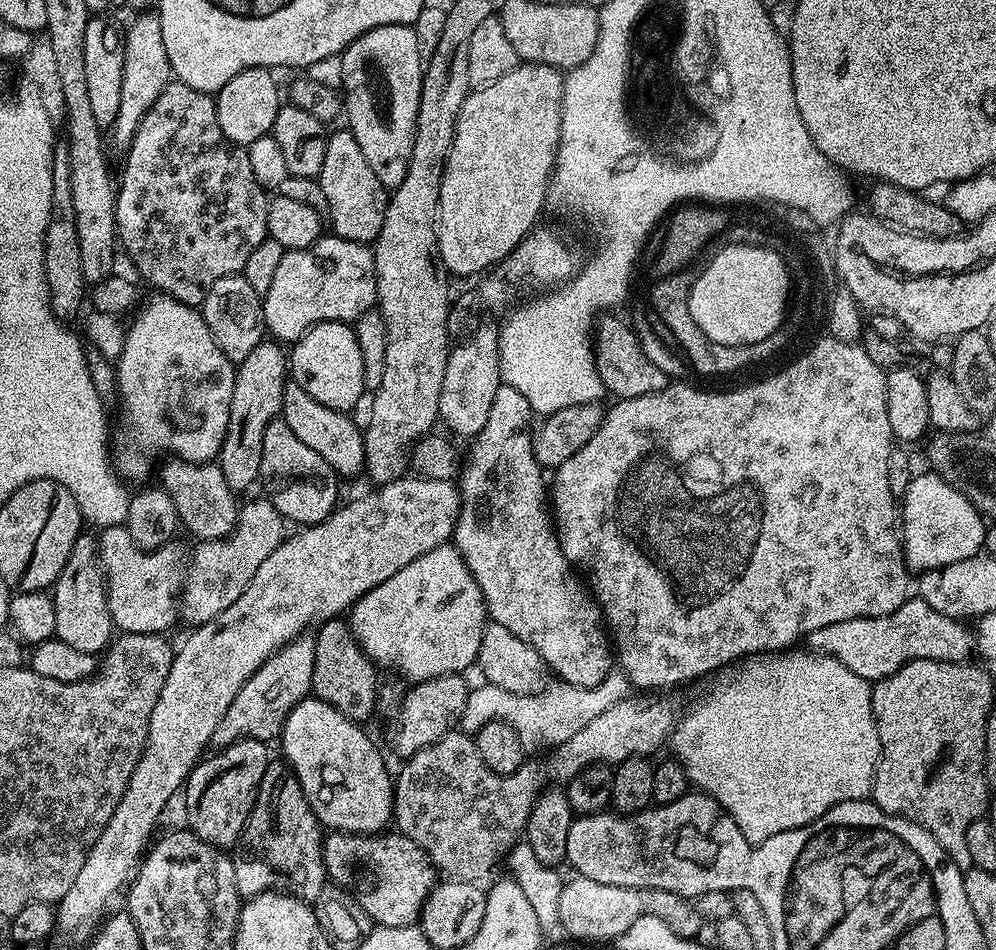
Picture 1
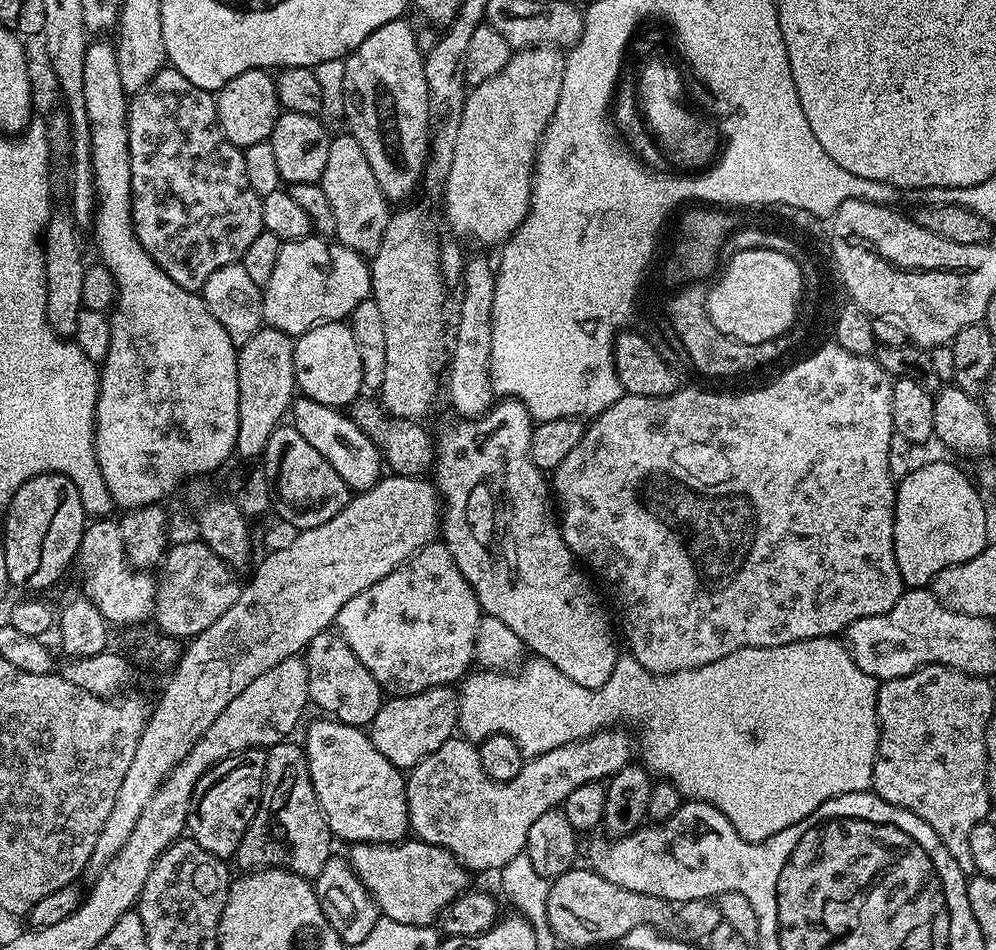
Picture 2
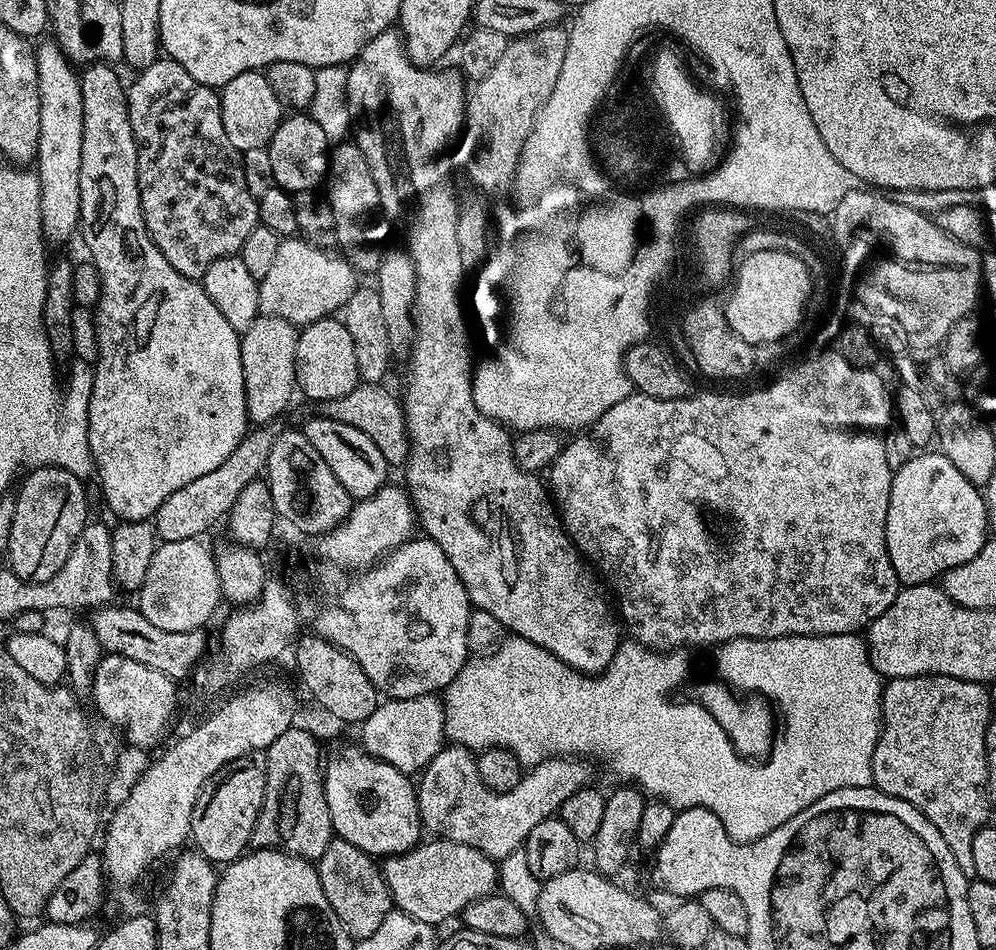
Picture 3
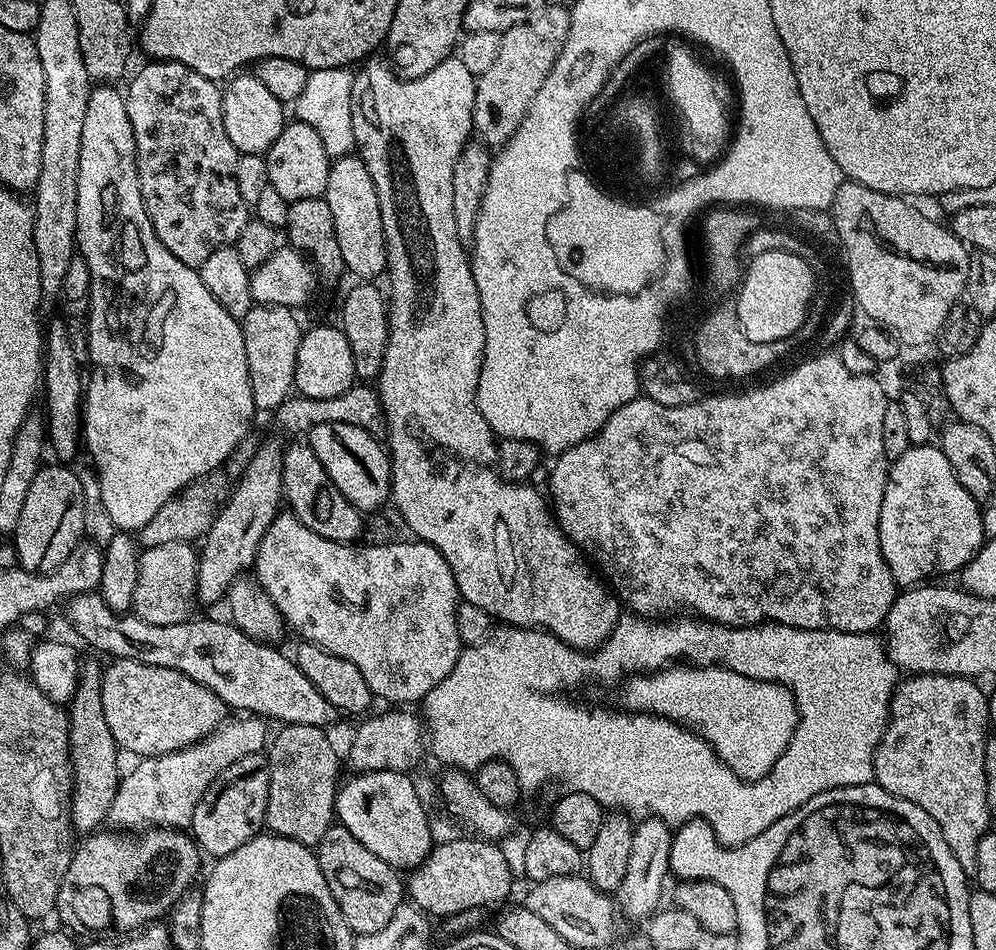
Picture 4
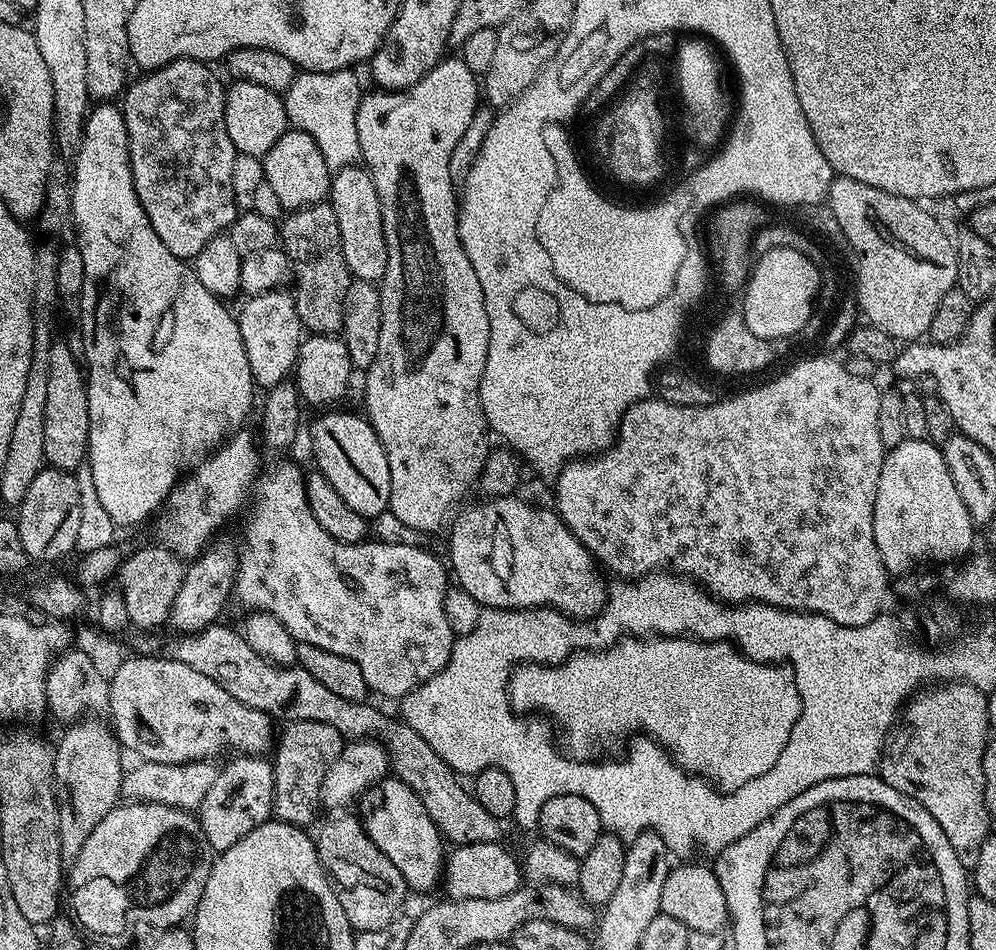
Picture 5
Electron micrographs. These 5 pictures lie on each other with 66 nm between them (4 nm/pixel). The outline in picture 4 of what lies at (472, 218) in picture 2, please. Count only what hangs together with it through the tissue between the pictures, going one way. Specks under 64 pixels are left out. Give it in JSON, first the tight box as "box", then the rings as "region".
{"box":[472,3,569,150],"region":[[[549,3],[529,20],[501,35],[494,66],[489,66],[486,74],[478,77],[476,82],[472,127],[479,143],[492,150],[508,143],[530,110],[530,102],[534,102],[538,90],[542,90],[542,82],[546,82],[558,54],[562,54],[562,46],[566,46],[569,34],[569,9],[565,5],[563,8],[560,4]]]}

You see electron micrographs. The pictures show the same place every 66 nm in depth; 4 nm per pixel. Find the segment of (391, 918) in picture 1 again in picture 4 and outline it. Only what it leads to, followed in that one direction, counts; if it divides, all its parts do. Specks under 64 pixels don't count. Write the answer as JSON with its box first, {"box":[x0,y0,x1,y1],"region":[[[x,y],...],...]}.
{"box":[406,838,514,918],"region":[[[468,838],[472,840],[448,840],[445,844],[437,843],[433,847],[432,852],[425,860],[418,865],[418,867],[411,869],[410,875],[406,880],[406,892],[410,897],[411,903],[415,904],[421,912],[427,914],[429,917],[435,918],[435,916],[449,916],[449,918],[455,918],[471,913],[471,908],[488,908],[491,904],[500,904],[508,895],[512,892],[512,882],[514,882],[514,875],[511,872],[509,863],[506,862],[506,857],[503,853],[501,845],[499,843],[490,840],[481,840],[479,838]]]}

